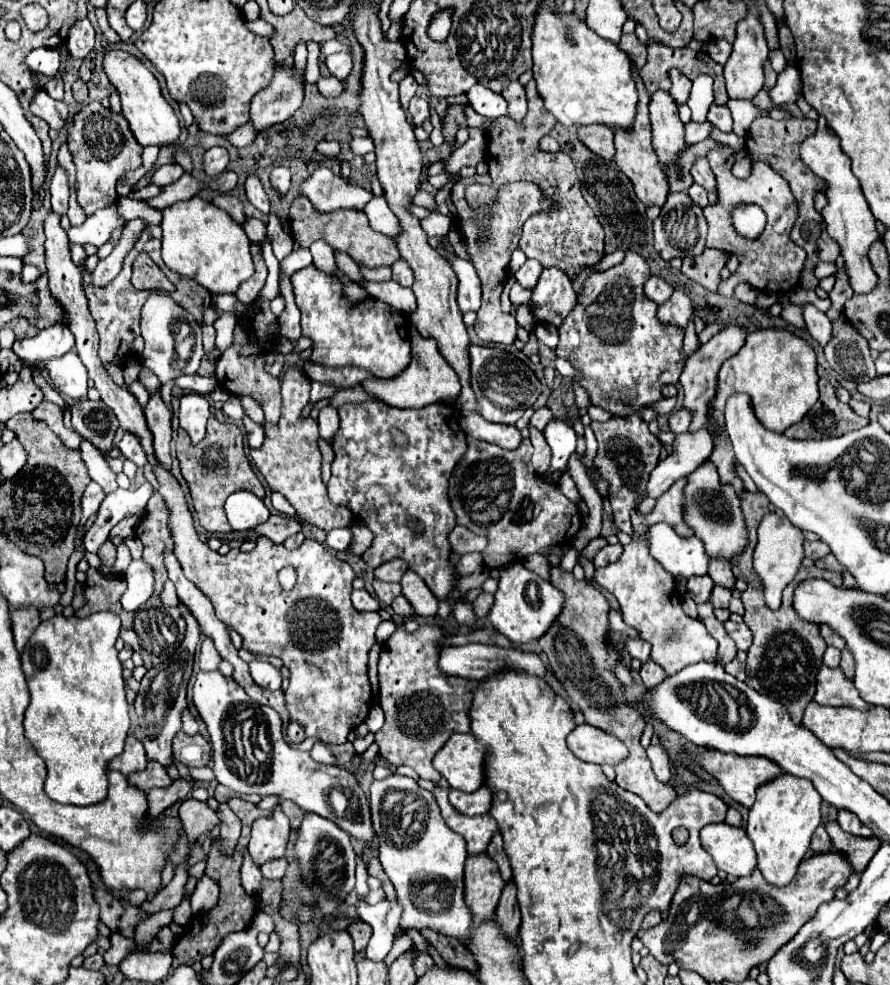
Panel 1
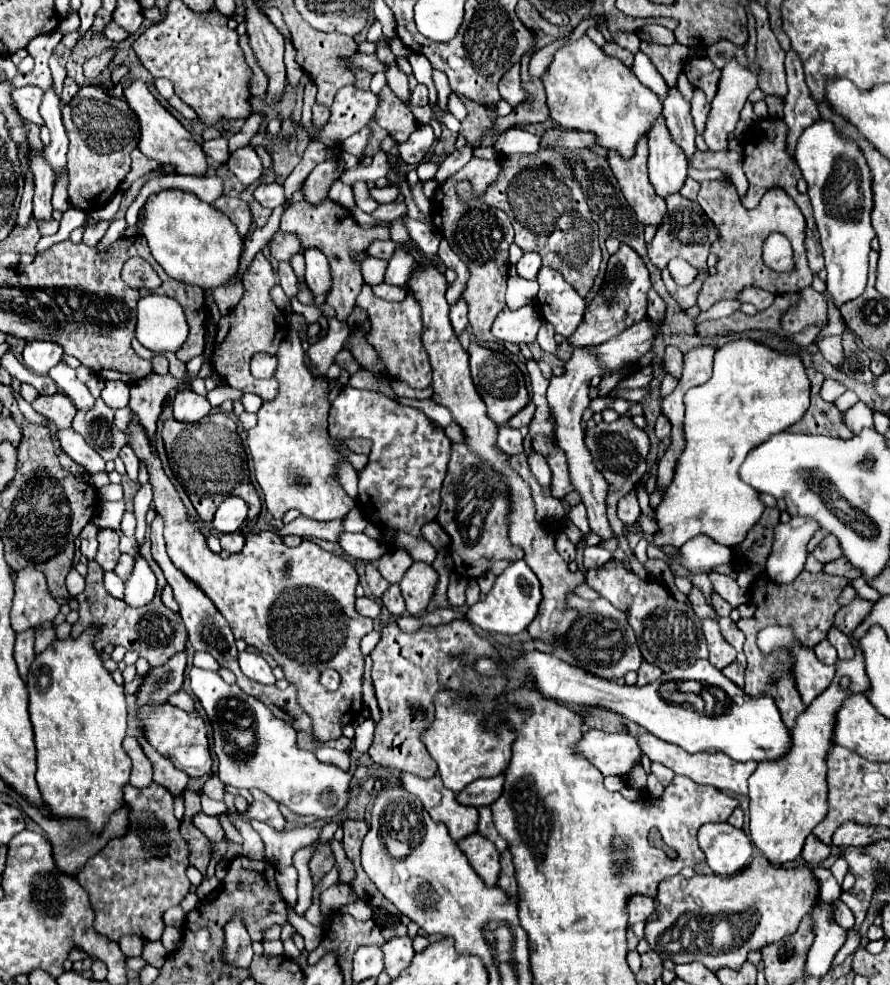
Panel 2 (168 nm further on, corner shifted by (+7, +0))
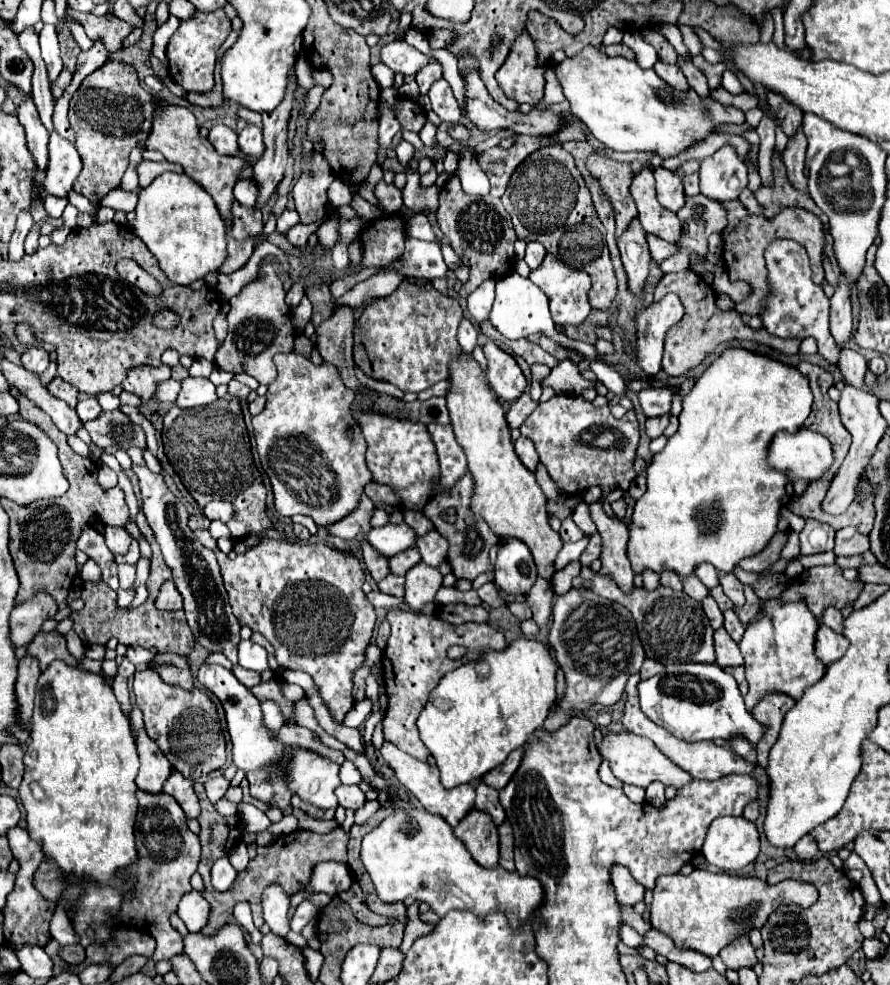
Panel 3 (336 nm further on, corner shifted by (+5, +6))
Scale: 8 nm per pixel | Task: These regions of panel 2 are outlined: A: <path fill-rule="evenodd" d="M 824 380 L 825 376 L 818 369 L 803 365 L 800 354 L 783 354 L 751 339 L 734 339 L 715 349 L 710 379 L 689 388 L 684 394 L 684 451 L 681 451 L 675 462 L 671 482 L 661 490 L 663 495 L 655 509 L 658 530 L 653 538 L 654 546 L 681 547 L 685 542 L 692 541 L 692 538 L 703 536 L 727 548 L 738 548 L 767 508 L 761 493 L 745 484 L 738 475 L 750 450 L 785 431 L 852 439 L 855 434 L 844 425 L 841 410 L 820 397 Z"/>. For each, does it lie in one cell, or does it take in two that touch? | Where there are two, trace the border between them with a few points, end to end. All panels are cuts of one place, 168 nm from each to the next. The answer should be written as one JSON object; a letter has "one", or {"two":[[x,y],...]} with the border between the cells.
{"A":{"two":[[806,368],[804,370],[810,385],[810,402],[801,418],[787,430]]}}

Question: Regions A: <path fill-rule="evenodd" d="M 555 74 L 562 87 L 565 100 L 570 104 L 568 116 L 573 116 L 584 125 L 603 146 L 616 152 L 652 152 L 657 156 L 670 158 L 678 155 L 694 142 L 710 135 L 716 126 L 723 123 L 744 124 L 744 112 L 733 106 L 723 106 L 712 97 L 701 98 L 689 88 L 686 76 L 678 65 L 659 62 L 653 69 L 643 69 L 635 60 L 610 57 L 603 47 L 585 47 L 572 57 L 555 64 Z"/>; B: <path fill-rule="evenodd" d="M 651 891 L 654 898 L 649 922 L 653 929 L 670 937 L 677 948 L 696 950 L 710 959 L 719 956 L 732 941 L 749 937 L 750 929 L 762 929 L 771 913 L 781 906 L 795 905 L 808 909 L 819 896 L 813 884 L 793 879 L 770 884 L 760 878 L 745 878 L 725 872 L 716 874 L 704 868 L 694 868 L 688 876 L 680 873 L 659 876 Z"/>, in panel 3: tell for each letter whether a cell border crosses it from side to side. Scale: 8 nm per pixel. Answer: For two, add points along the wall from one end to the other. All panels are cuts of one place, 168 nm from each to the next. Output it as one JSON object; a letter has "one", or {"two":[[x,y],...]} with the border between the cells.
{"A":{"two":[[653,68],[657,75],[680,91],[685,91],[689,88]]},"B":"one"}

